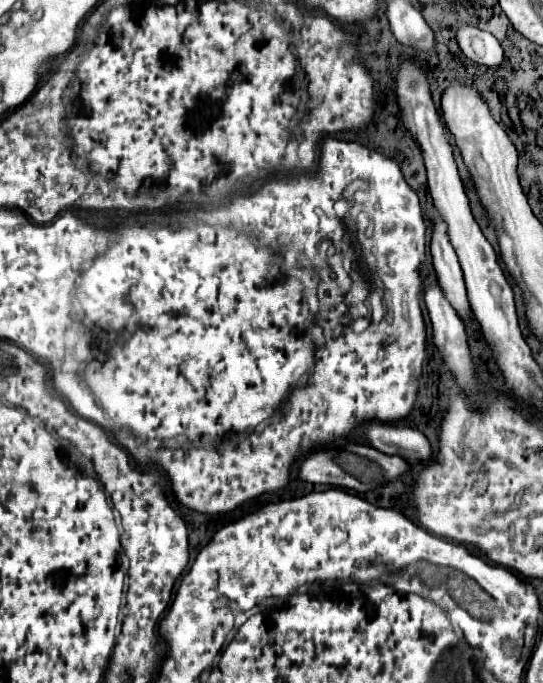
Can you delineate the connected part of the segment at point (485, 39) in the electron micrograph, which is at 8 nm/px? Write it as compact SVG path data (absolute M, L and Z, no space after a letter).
M461 23L457 27L457 43L465 57L469 57L475 63L495 67L503 61L503 49L499 41L491 33L481 31L473 25Z

